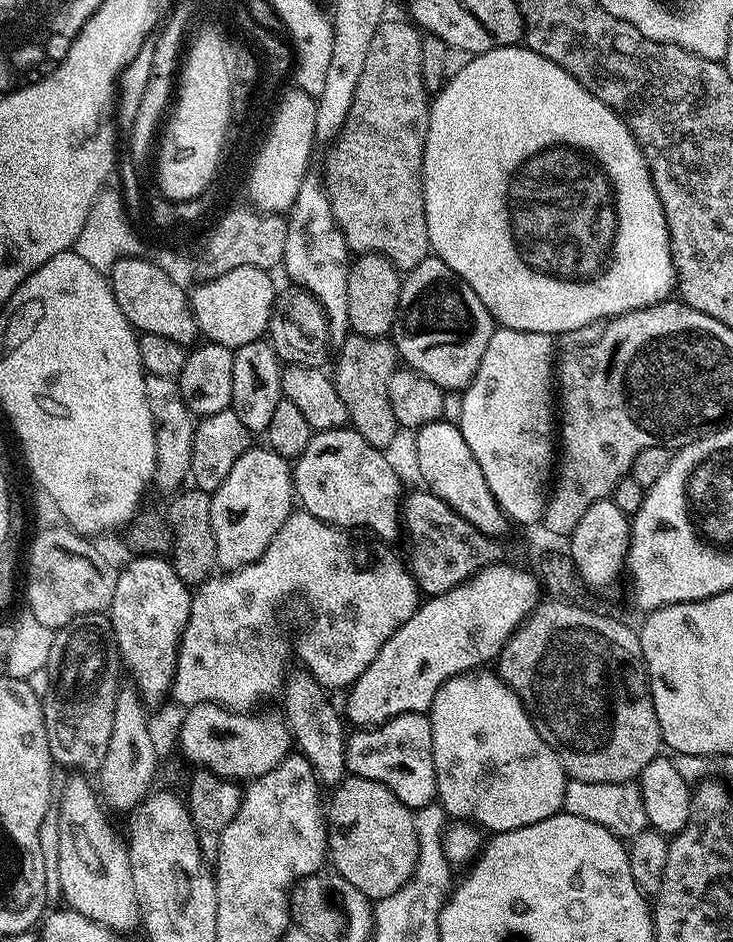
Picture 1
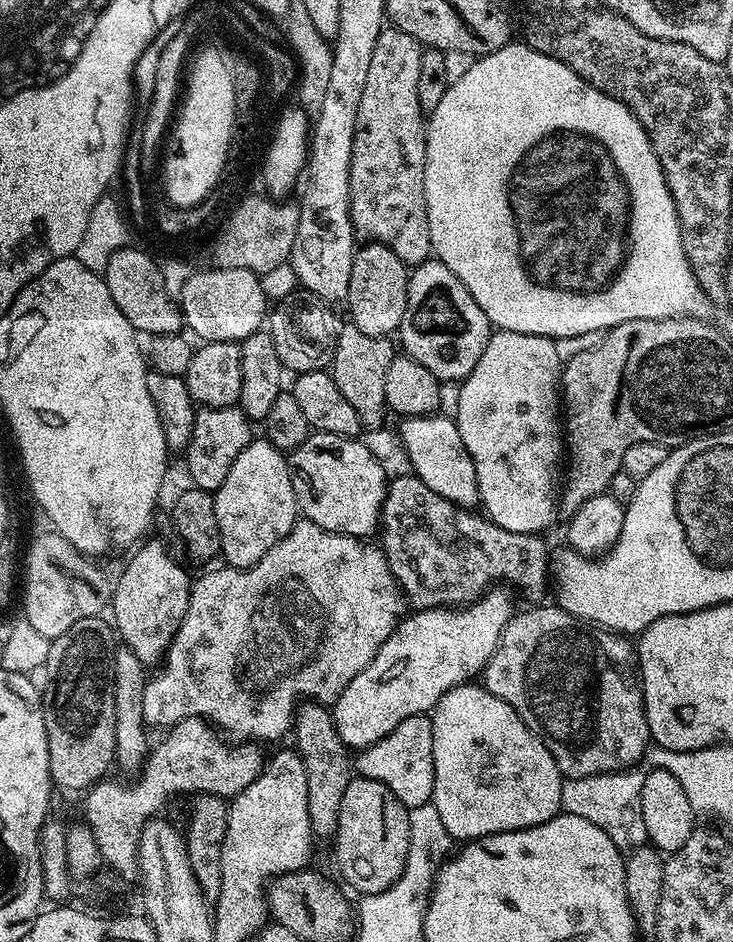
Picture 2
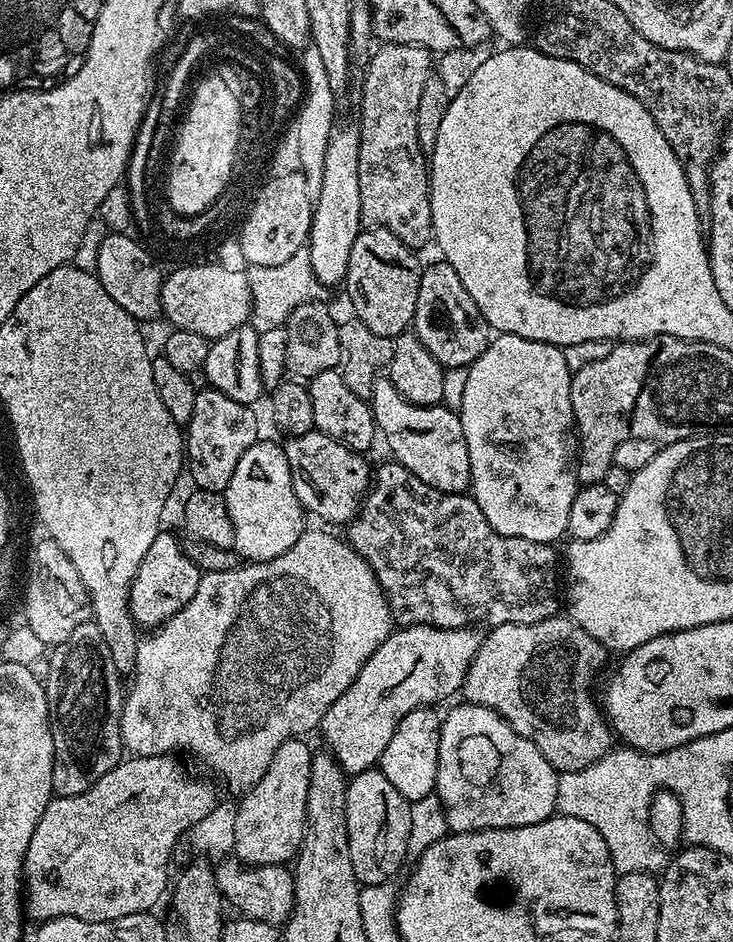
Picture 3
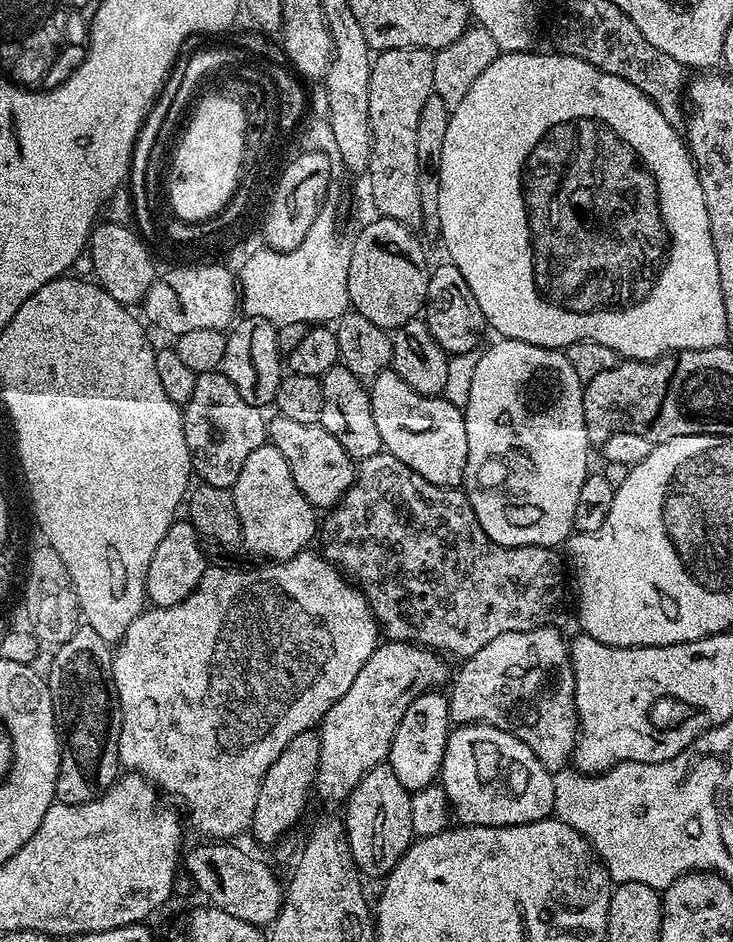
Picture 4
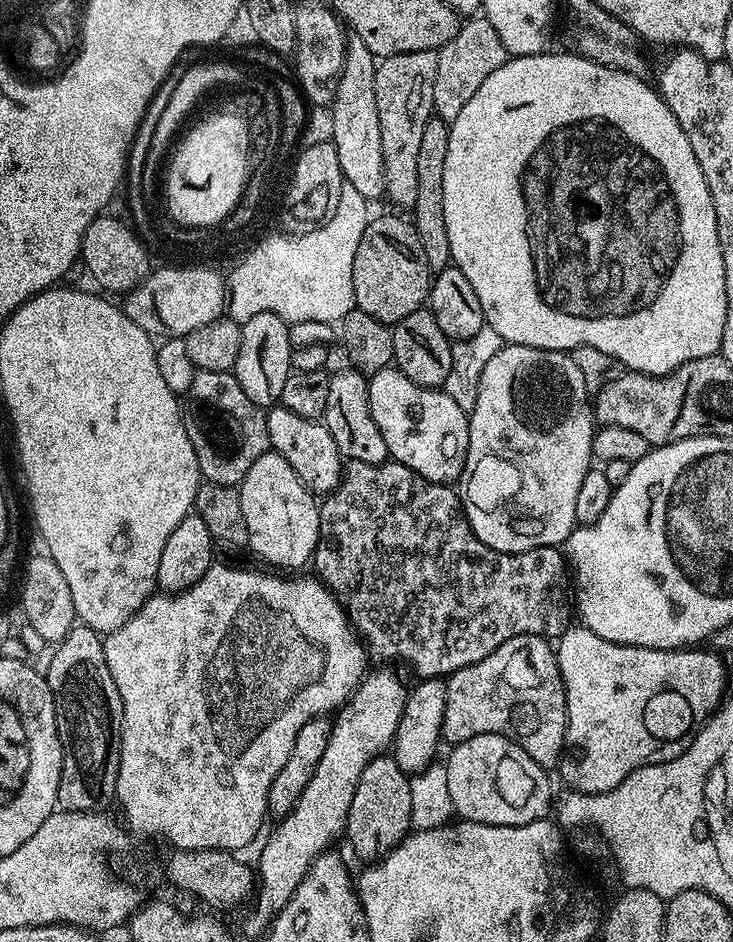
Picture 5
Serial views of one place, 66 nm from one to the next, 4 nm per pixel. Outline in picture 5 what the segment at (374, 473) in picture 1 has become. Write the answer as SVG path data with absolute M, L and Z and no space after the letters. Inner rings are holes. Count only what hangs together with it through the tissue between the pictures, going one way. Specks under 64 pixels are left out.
M273 406L266 412L266 430L271 451L282 454L282 458L294 466L294 474L302 478L313 494L327 494L336 490L342 475L342 457L323 422L298 418L294 410Z

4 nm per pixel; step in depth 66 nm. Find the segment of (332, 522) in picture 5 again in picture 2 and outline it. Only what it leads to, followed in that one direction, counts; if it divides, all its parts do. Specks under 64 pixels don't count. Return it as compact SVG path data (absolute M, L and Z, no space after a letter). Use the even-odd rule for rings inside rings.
M415 474L407 475L393 475L388 481L378 537L390 570L413 609L459 608L472 604L493 586L503 585L500 584L503 580L521 588L525 598L532 600L528 602L543 601L540 599L544 596L544 587L550 584L550 548L544 545L543 535L502 530L502 526L489 520L487 515L471 508L460 508L454 502L442 498L442 494L434 494L434 490L430 490L430 486L426 486L426 482L422 482Z

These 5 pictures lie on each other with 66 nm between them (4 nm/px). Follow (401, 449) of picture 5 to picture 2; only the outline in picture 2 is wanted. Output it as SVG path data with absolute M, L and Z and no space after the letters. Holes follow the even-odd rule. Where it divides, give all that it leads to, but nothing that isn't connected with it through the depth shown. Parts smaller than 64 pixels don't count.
M441 414L431 416L410 416L399 421L400 440L404 443L404 452L412 463L411 471L434 494L442 494L450 502L460 508L475 509L480 504L478 490L478 474L474 470L474 462L462 442L462 434L458 434L455 419L448 419Z

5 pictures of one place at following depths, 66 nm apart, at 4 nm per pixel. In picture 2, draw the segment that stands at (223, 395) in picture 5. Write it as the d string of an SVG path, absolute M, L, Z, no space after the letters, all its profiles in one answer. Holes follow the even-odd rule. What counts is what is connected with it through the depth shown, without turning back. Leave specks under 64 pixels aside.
M201 407L196 413L194 434L186 449L188 456L188 476L195 487L204 492L216 493L226 482L226 474L230 474L230 466L238 462L238 454L246 450L246 446L254 439L253 421L239 407L205 408Z

